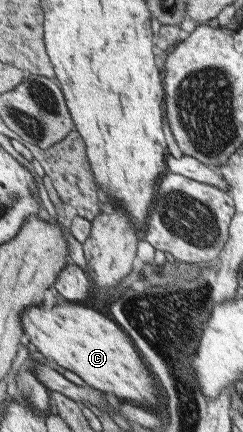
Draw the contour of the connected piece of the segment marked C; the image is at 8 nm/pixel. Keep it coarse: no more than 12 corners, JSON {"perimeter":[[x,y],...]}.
{"perimeter":[[26,309],[26,340],[117,401],[159,404],[157,376],[115,320]]}

